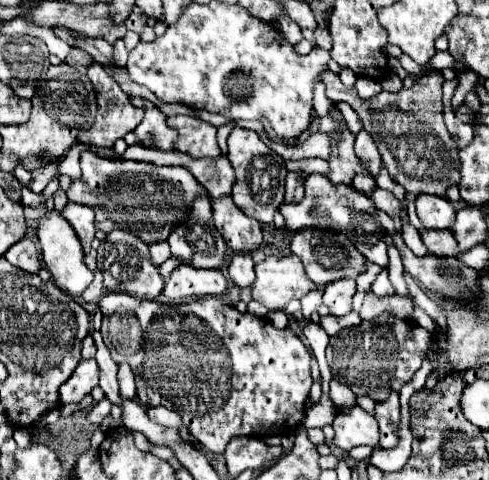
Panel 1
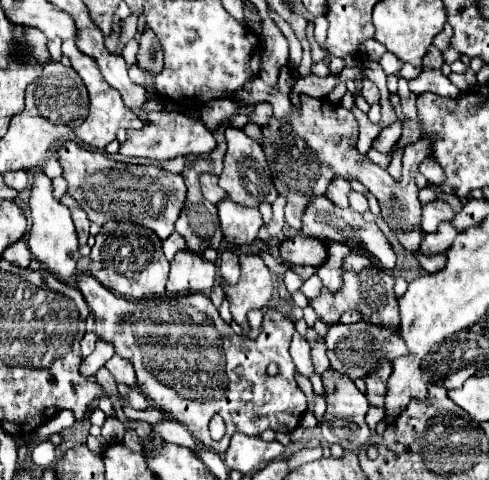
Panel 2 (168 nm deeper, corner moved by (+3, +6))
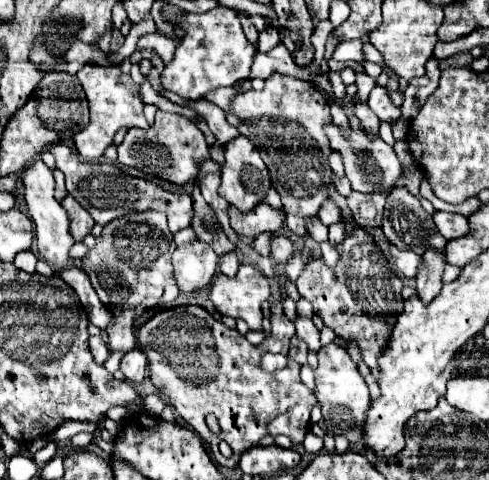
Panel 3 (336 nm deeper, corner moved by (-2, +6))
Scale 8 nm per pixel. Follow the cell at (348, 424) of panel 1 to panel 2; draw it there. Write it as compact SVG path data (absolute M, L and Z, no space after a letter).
M328 369L324 375L322 375L322 381L324 381L324 397L326 397L326 403L328 403L328 409L324 413L324 419L320 423L320 429L322 429L322 437L332 445L340 445L344 451L358 451L368 439L370 439L370 429L364 421L370 405L366 401L366 395L360 393L356 389L356 385L346 377L346 375L340 375L336 373L334 369Z

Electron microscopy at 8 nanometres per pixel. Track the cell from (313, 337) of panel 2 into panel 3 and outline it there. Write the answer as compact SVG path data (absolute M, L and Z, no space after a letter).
M297 317L297 319L295 319L295 327L297 327L297 335L309 345L309 349L313 349L313 351L319 351L319 349L321 349L319 331L317 331L317 327L313 325L311 319Z

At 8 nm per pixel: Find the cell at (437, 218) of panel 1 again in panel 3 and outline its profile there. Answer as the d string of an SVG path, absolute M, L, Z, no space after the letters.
M437 211L433 215L433 221L435 221L439 233L447 241L457 239L457 237L465 237L465 233L469 233L469 219L465 219L459 213L443 213L443 211Z

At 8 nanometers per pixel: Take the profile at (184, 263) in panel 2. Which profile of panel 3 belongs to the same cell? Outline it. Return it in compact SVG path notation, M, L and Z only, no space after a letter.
M203 241L179 245L173 253L173 273L179 291L191 293L207 287L217 271L217 261L215 251Z

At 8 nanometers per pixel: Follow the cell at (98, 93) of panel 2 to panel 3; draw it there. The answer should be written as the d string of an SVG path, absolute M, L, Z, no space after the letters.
M83 65L83 69L77 73L77 79L85 91L85 97L89 103L89 113L91 113L89 125L73 135L73 143L85 161L99 159L103 155L103 151L111 145L113 135L121 127L149 129L149 125L143 117L143 101L139 95L139 85L131 79L129 73L123 73L121 67Z

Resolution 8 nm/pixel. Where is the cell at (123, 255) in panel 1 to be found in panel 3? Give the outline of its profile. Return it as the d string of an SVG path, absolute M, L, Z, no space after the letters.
M151 209L107 223L95 247L83 257L81 269L89 275L101 303L113 313L113 321L107 329L111 351L135 349L137 317L179 295L171 267L171 253L175 247L173 233L167 227L167 215Z

